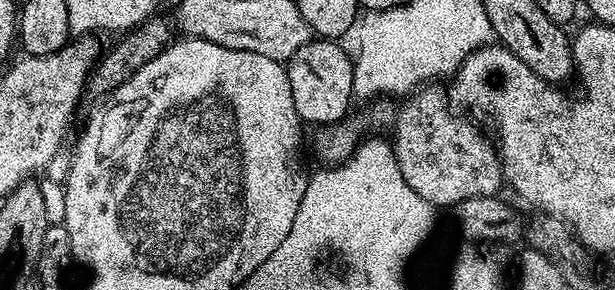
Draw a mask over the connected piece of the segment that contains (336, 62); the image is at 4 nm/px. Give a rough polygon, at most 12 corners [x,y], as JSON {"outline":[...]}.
{"outline":[[307,41],[286,62],[294,107],[315,127],[345,120],[350,53]]}

